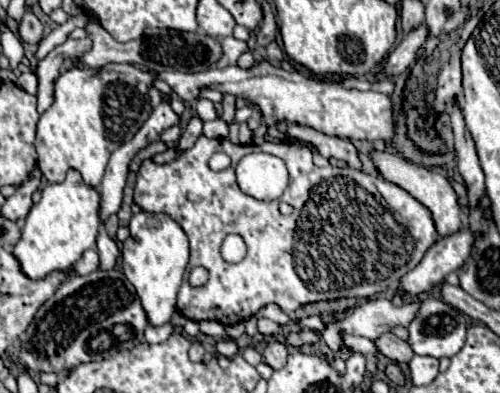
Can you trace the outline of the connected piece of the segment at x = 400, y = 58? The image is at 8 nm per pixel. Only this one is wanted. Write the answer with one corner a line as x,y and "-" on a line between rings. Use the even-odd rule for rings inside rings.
422,21
390,51
388,61
384,65
384,73
386,75
404,73
412,65
412,61
416,61
416,53
426,43
426,39
428,39
428,25

